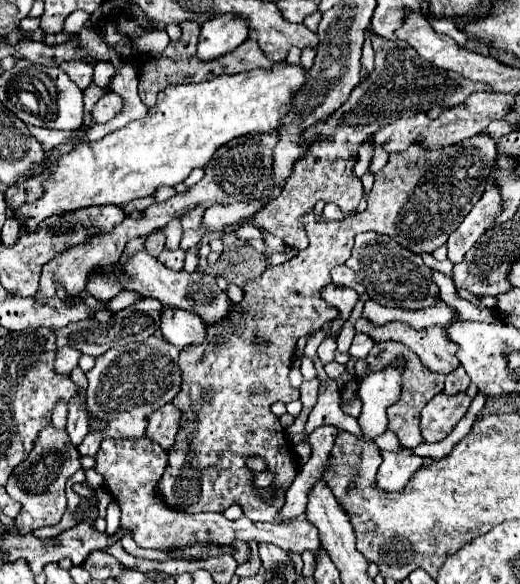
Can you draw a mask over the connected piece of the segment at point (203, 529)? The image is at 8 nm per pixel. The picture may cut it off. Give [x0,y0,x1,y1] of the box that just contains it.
[95,437,319,553]

